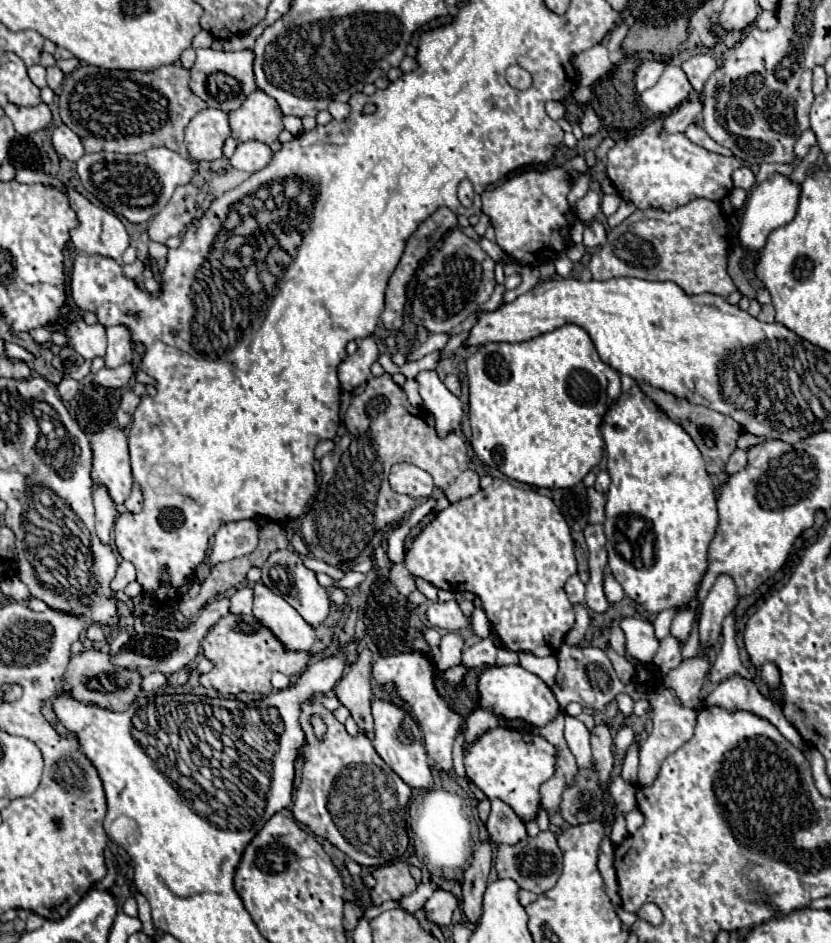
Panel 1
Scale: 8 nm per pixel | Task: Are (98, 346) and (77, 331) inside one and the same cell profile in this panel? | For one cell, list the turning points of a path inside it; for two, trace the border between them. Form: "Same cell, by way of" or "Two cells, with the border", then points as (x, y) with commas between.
Same cell, by way of (88, 334)

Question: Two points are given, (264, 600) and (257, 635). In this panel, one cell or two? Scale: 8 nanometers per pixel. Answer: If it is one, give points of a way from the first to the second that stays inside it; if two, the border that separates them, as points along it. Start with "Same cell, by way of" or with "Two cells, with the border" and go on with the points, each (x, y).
Two cells, with the border (253, 613), (254, 618), (272, 632), (277, 638), (277, 643), (280, 643), (286, 652), (309, 653)

